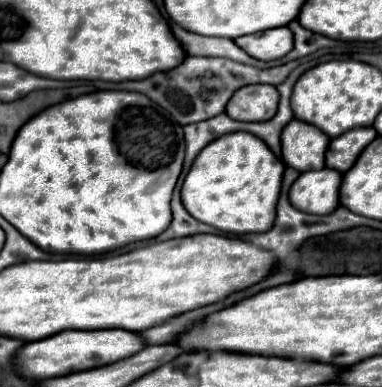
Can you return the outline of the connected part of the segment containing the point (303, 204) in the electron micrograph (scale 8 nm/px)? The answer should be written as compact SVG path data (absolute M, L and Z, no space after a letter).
M326 167L300 173L290 189L290 203L304 213L326 215L338 207L340 181L342 173Z

